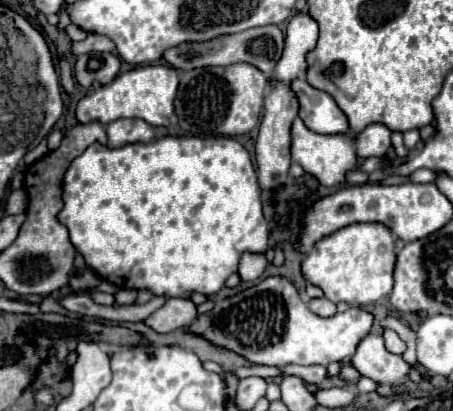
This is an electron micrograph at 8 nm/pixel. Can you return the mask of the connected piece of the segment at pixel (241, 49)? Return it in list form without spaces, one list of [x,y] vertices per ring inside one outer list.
[[[266,25],[266,27],[256,27],[256,29],[246,29],[244,33],[228,35],[228,37],[216,37],[216,41],[206,41],[206,43],[188,43],[188,45],[178,45],[176,49],[168,49],[164,53],[164,59],[174,67],[174,69],[196,69],[196,67],[208,67],[208,65],[232,65],[236,61],[244,61],[250,65],[256,65],[262,73],[270,75],[280,61],[284,51],[284,35],[276,25]]]

